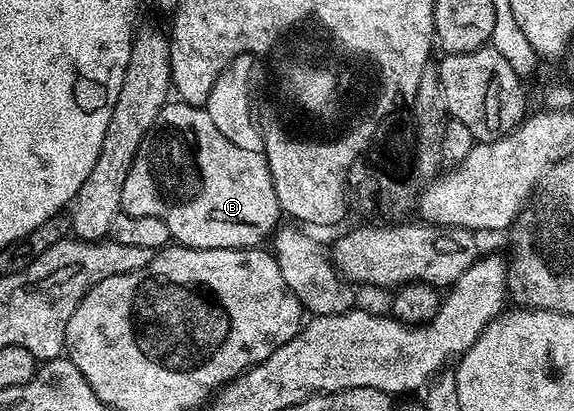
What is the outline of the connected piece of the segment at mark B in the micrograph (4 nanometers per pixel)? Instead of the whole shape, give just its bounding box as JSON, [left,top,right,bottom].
[122,99,283,249]

